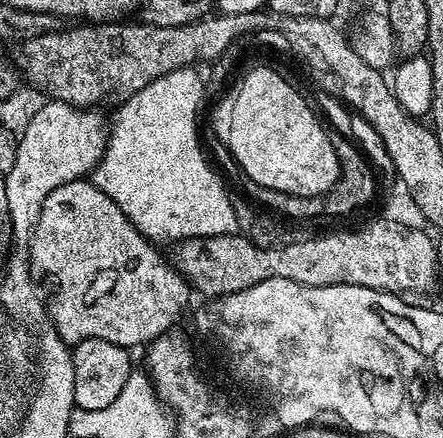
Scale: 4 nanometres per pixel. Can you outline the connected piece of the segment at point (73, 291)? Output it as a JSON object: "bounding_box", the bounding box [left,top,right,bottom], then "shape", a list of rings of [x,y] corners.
{"bounding_box":[29,178,193,349],"shape":[[[86,178],[78,179],[72,183],[61,185],[61,189],[53,189],[53,193],[49,193],[49,197],[45,197],[45,201],[41,205],[41,213],[35,222],[35,228],[31,230],[31,242],[29,244],[29,262],[32,272],[48,275],[55,282],[55,296],[49,299],[49,310],[51,319],[55,322],[57,333],[68,345],[74,345],[83,339],[100,339],[101,341],[113,341],[113,345],[121,345],[128,349],[142,348],[149,345],[157,337],[166,335],[168,331],[176,326],[175,322],[183,315],[183,310],[187,307],[187,302],[193,296],[193,288],[186,279],[183,278],[181,272],[175,270],[174,266],[162,255],[160,248],[151,240],[146,239],[136,227],[131,224],[129,217],[125,217],[125,213],[121,213],[121,209],[117,209],[117,201],[113,201],[109,197],[105,197],[105,193],[101,193],[101,189],[97,189],[95,184]]]}

